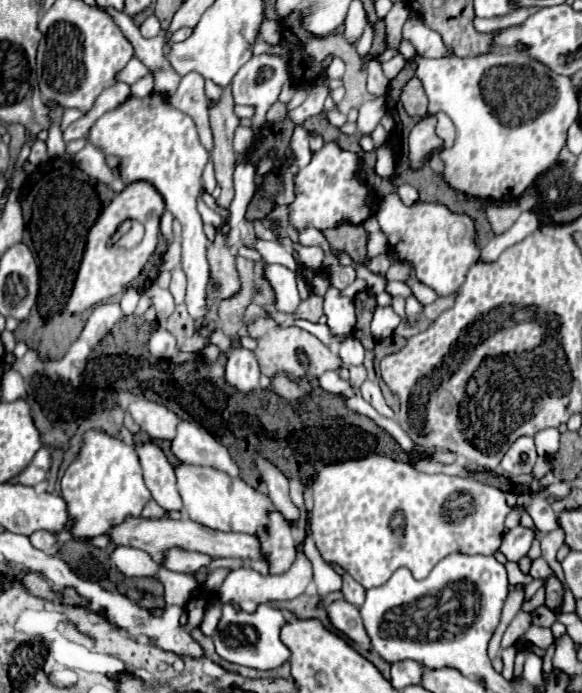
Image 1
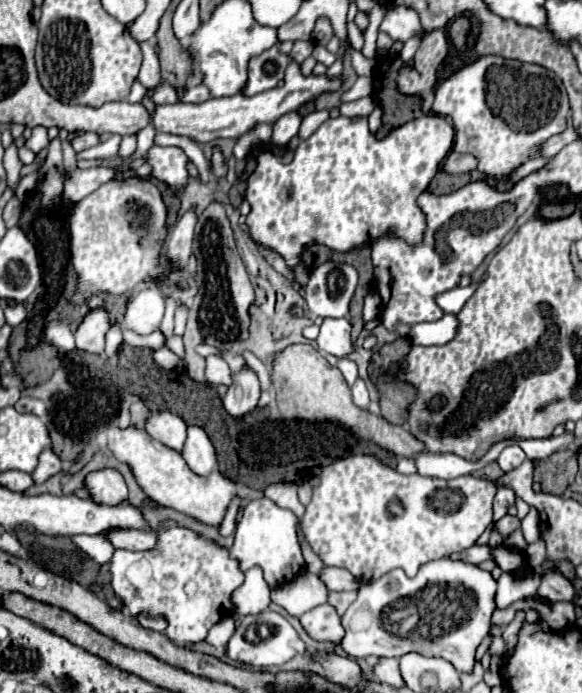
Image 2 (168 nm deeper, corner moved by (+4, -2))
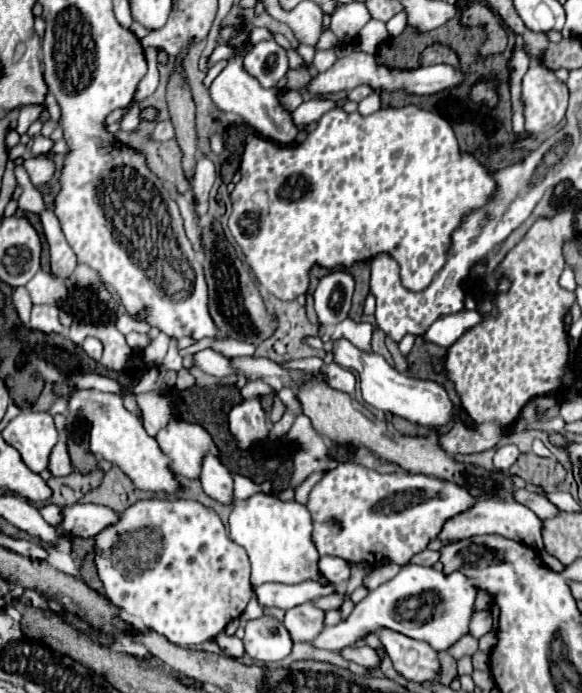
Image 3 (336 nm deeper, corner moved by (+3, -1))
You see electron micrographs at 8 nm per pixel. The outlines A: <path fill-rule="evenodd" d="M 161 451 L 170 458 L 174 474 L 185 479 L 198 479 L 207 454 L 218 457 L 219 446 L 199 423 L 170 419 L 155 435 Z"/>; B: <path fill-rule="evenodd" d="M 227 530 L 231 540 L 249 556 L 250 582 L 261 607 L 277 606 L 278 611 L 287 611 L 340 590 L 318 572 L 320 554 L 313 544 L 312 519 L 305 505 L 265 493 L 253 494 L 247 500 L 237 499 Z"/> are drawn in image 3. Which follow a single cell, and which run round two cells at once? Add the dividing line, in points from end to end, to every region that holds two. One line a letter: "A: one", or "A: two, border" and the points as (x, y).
A: one
B: two, border (326, 581), (304, 579), (295, 583), (266, 582), (261, 583), (255, 588)

